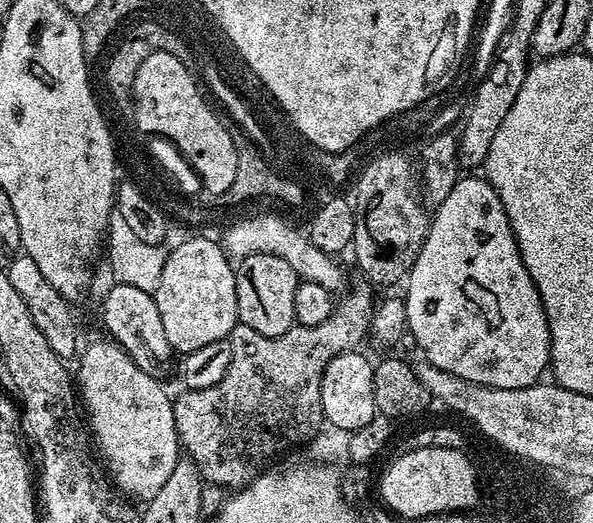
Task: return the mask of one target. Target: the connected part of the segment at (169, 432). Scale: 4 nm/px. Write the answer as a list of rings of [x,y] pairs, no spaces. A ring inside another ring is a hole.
[[[103,339],[79,353],[78,396],[111,483],[129,501],[147,502],[166,486],[166,478],[170,478],[182,456],[172,413],[173,401],[164,393],[165,385],[161,381],[142,374],[119,344]]]

